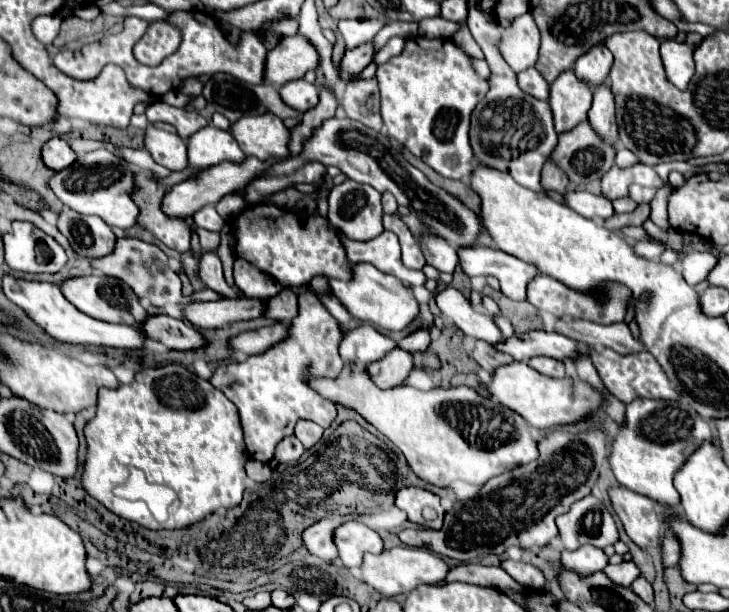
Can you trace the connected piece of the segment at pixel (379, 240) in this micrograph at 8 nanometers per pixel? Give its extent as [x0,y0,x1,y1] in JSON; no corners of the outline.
[342,230,426,286]

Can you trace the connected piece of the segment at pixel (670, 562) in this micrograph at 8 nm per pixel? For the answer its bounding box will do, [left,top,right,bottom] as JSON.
[662,530,680,566]

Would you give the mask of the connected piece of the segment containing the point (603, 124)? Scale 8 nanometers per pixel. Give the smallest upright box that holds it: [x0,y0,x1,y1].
[588,84,618,144]

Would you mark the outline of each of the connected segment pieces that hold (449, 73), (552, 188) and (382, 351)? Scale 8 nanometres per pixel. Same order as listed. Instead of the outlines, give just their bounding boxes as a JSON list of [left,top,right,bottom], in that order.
[[376,38,489,184],[542,162,568,194],[340,324,396,366]]

